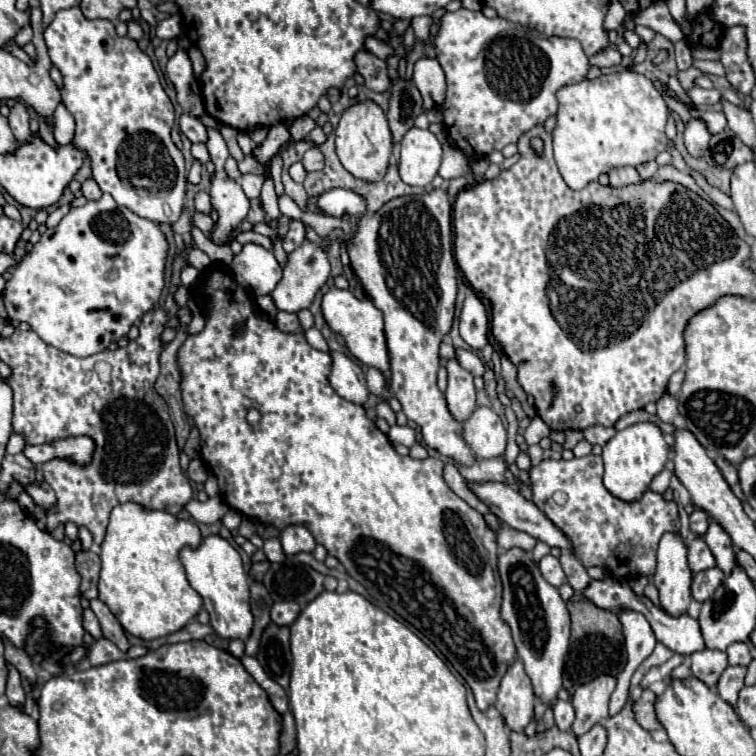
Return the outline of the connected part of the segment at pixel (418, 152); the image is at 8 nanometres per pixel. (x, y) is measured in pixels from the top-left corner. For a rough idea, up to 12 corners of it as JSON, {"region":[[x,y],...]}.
{"region":[[412,127],[400,141],[400,177],[428,187],[442,145]]}

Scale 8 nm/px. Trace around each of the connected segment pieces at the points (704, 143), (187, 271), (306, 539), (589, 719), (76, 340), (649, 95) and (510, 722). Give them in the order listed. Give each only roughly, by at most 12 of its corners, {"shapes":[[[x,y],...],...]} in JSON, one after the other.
{"shapes":[[[690,119],[684,145],[692,157],[708,149],[710,131],[700,119]],[[186,263],[181,271],[181,283],[193,288],[201,272]],[[290,525],[280,533],[286,555],[312,551],[316,541],[310,529]],[[596,677],[572,695],[576,737],[608,717],[614,677]],[[110,193],[46,229],[6,283],[10,321],[76,357],[164,287],[158,223]],[[636,71],[562,87],[554,161],[574,191],[666,151]],[[520,661],[502,677],[496,709],[508,729],[532,721],[534,691]]]}

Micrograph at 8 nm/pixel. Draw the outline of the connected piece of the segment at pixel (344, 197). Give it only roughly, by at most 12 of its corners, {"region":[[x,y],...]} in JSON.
{"region":[[330,189],[316,201],[322,215],[362,215],[364,197],[350,189]]}

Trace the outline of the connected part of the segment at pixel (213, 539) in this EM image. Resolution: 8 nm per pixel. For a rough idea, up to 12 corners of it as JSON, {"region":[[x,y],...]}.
{"region":[[220,535],[180,561],[224,639],[248,639],[248,575]]}

